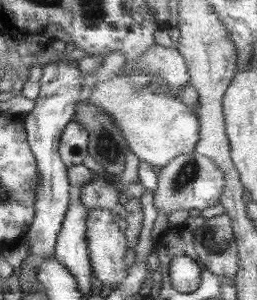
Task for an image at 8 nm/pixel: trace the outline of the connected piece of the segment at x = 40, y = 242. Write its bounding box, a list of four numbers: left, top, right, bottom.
[24,59,85,268]

